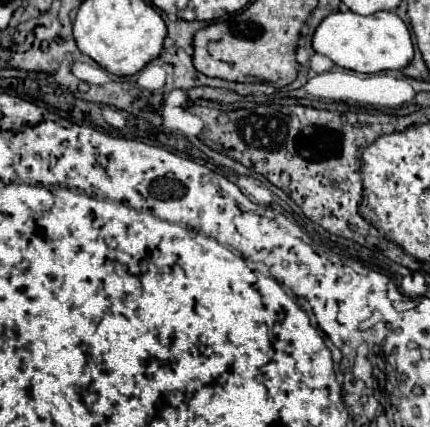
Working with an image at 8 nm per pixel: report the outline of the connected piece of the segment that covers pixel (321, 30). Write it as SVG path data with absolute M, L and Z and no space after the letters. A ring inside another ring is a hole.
M350 10L334 12L328 18L324 18L322 24L318 26L312 38L312 46L318 54L328 56L336 66L352 72L362 72L362 74L402 70L414 58L410 30L402 22L402 18L394 12L376 12L370 16L360 16Z

